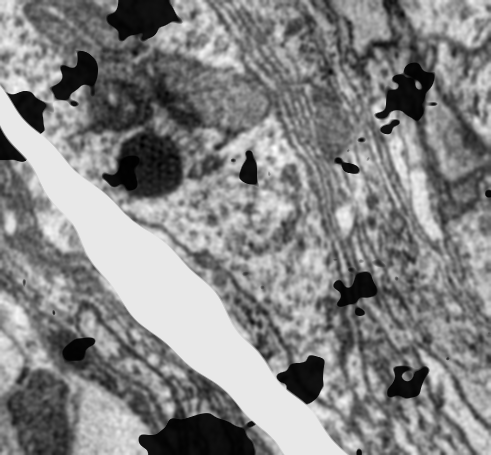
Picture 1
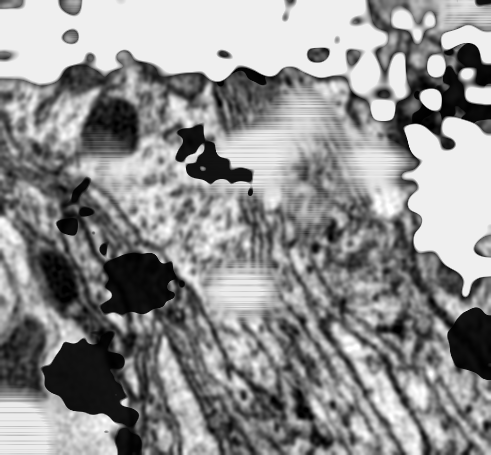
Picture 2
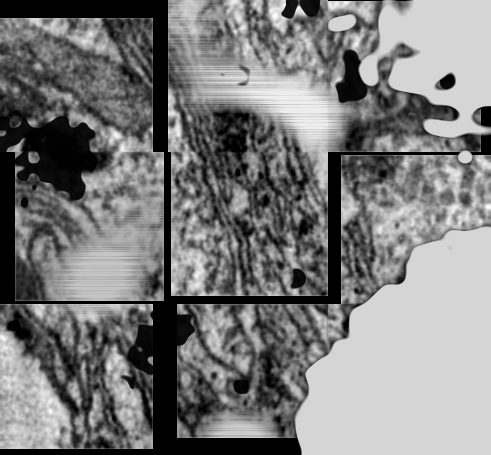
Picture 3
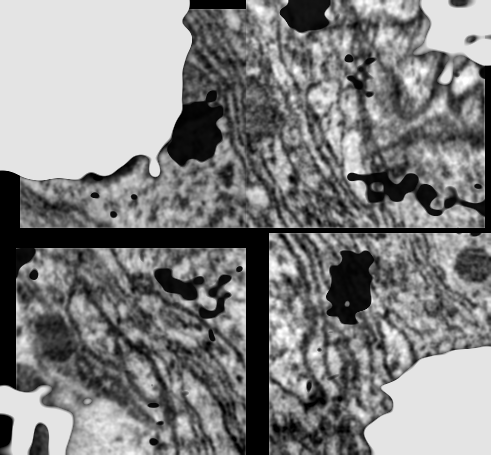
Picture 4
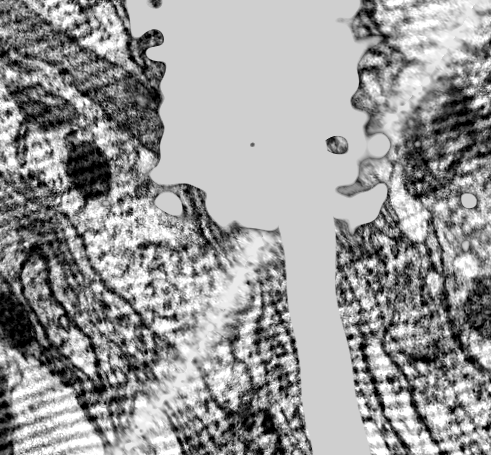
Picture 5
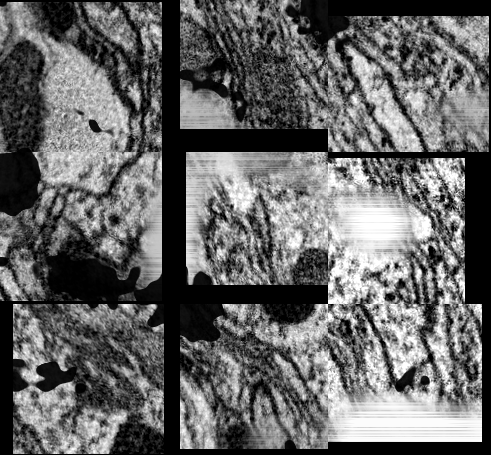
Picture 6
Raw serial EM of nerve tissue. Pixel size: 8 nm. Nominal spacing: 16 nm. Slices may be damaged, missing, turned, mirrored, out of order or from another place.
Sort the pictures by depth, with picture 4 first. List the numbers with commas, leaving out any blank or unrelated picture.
4, 1, 3, 6, 2, 5

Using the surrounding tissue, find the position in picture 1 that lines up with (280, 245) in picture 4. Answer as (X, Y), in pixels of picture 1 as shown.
(333, 261)

